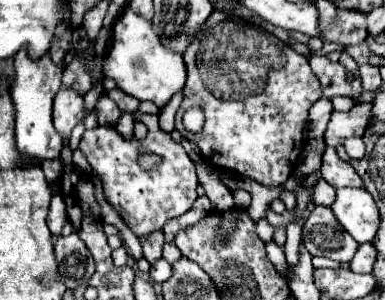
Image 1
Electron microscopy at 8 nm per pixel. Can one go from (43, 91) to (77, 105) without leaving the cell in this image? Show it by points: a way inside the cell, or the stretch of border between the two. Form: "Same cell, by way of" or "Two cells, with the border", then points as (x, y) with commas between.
Two cells, with the border (63, 87), (55, 95), (54, 98), (53, 123), (54, 130), (57, 130), (58, 134), (61, 134), (61, 137), (64, 139), (65, 143)

